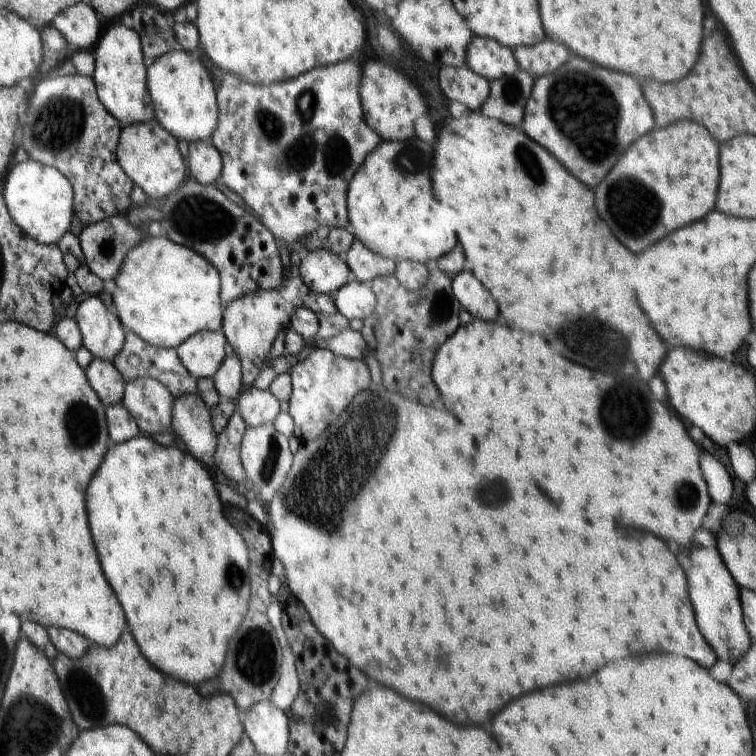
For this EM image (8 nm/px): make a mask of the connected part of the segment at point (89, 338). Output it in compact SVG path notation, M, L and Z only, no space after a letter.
M89 296L79 304L73 319L80 329L83 346L93 358L112 363L125 341L125 330L117 314L110 312L98 296Z

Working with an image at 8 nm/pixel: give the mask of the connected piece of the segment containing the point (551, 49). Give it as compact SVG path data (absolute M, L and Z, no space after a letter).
M545 38L534 46L520 45L513 48L519 68L528 71L533 77L550 74L568 60L568 48Z

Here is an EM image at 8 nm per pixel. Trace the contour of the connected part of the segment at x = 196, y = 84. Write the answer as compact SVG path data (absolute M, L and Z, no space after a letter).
M182 49L160 55L147 68L147 87L155 120L166 132L188 144L196 141L211 142L218 122L217 93L199 54Z

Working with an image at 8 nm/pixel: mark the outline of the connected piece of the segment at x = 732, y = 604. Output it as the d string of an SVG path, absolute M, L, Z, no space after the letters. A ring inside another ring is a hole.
M694 546L690 552L692 568L688 572L688 590L690 590L690 600L692 600L694 608L698 610L696 622L698 622L702 636L708 640L708 644L712 646L717 658L724 662L730 662L733 666L750 648L752 642L743 621L739 585L728 572L716 547L695 546L696 552L694 552ZM694 562L696 562L696 572L694 572Z

